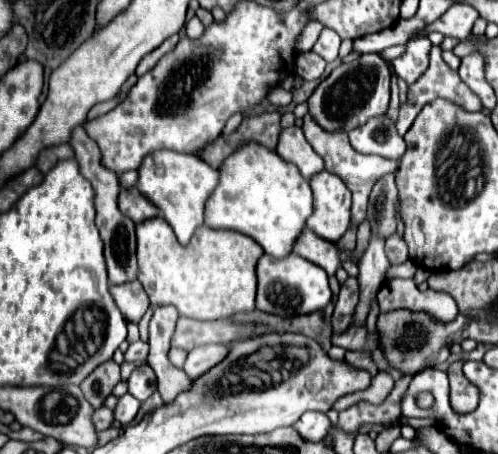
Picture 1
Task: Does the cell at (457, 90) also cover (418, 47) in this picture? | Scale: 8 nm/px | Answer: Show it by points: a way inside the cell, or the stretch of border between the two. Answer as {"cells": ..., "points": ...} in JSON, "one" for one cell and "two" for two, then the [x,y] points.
{"cells":"two","points":[[409,85],[414,84],[428,69],[430,52],[433,46]]}

